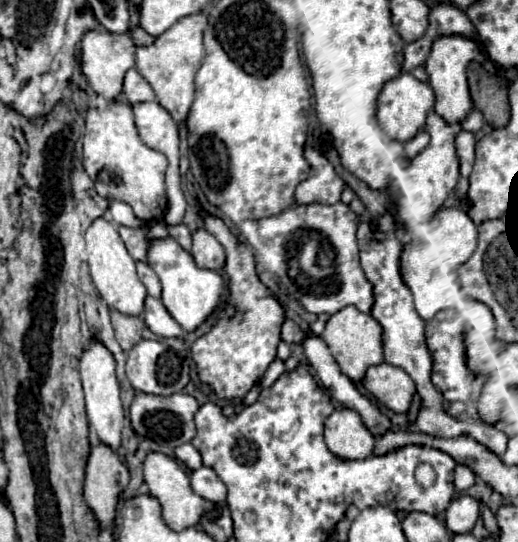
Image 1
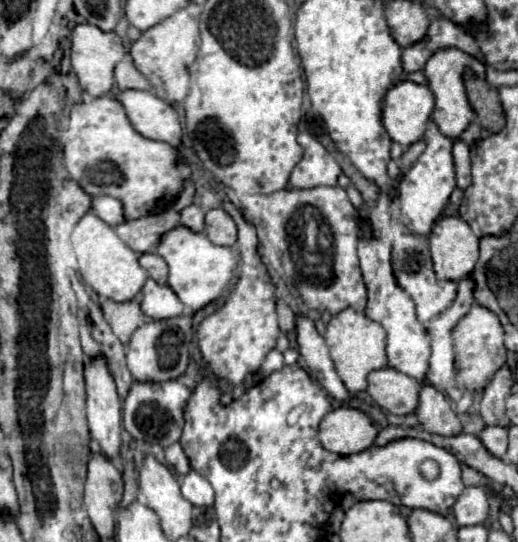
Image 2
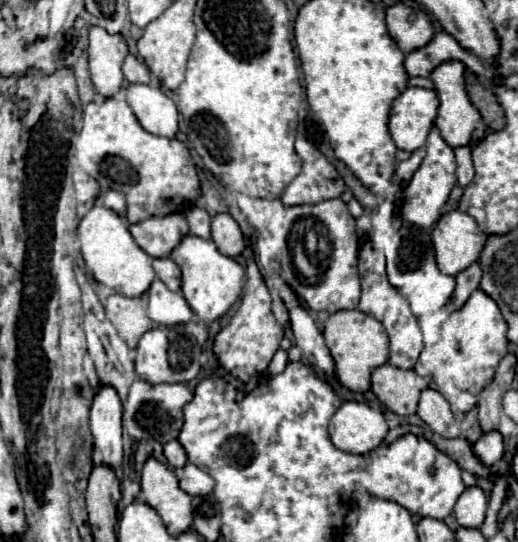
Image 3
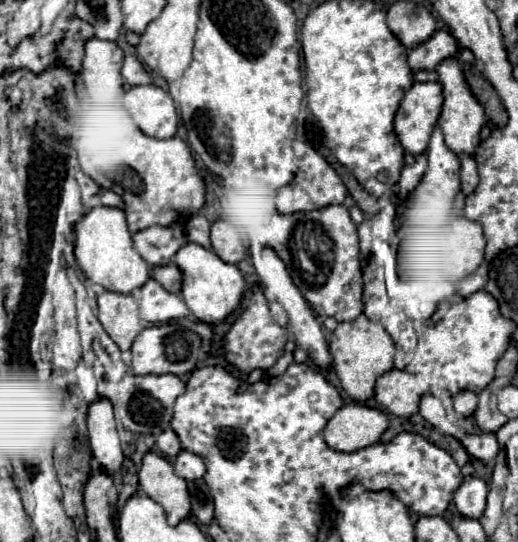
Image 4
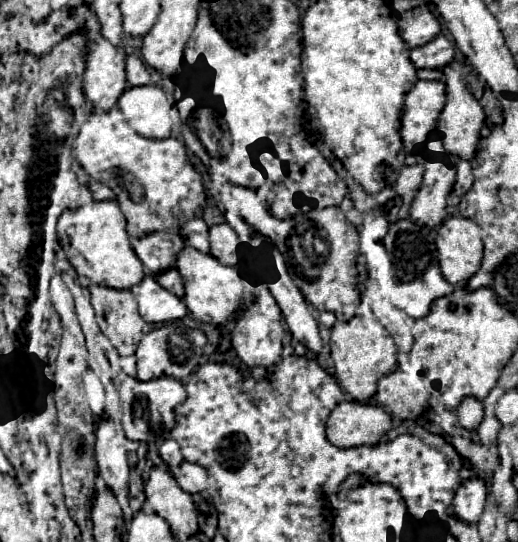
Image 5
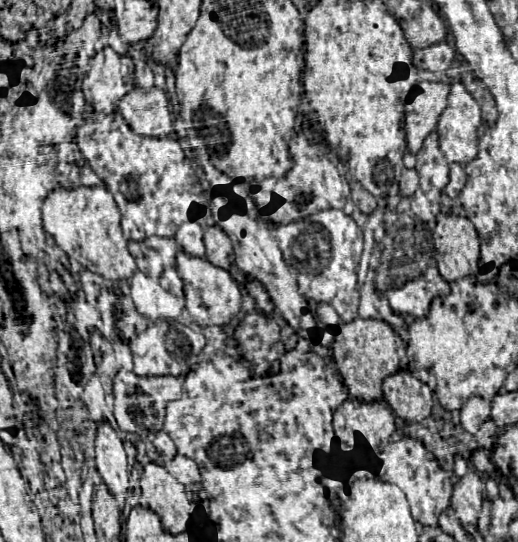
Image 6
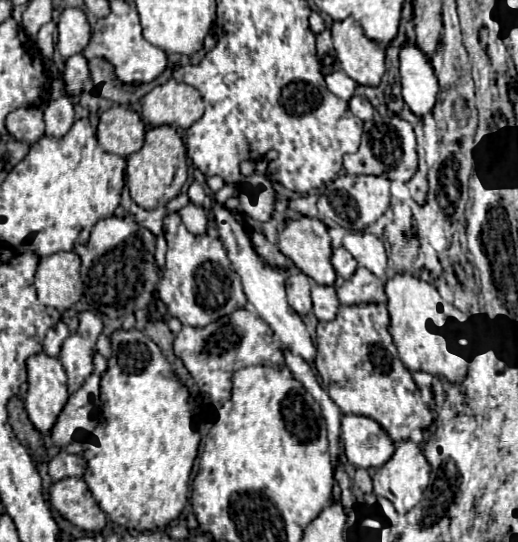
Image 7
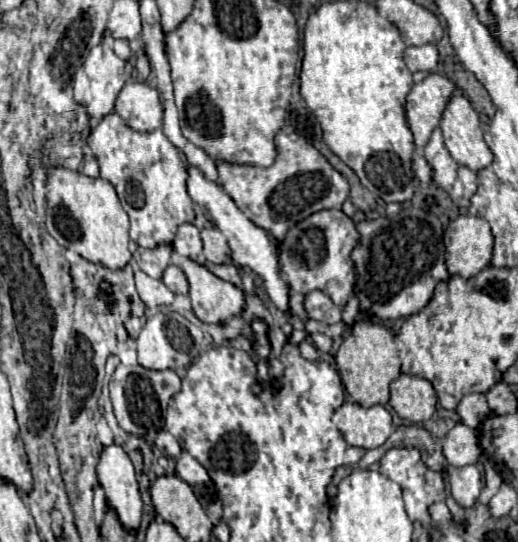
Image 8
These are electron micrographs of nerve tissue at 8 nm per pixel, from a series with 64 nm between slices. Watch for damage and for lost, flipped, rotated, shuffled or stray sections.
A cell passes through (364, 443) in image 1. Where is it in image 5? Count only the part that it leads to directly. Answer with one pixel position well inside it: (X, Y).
(354, 424)

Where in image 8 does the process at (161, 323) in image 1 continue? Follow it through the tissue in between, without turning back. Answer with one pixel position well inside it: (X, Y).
(154, 293)

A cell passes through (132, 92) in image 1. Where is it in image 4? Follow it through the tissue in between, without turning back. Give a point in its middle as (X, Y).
(134, 73)

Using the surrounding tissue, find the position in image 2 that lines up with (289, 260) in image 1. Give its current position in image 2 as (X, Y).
(292, 242)

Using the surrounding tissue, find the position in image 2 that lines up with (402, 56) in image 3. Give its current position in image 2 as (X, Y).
(401, 50)

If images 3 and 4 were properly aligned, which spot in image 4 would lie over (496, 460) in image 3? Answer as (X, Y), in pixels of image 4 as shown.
(495, 453)

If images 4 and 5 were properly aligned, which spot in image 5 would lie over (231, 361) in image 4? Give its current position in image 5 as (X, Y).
(230, 362)

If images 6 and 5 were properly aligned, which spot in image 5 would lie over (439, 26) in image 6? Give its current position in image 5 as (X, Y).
(437, 23)

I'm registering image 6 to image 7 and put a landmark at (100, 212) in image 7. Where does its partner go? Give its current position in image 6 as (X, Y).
(421, 320)

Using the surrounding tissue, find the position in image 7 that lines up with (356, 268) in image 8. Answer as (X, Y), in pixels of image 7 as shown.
(166, 262)

